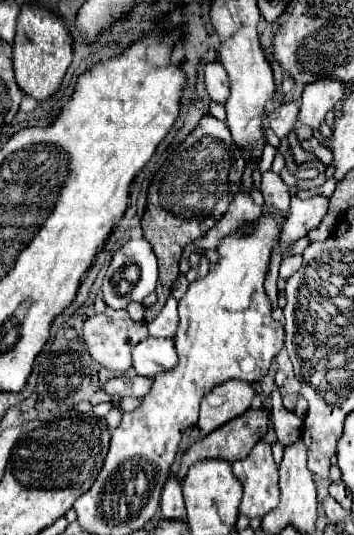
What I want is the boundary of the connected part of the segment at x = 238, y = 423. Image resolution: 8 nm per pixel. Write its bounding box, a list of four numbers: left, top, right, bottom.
[178,408,270,480]

